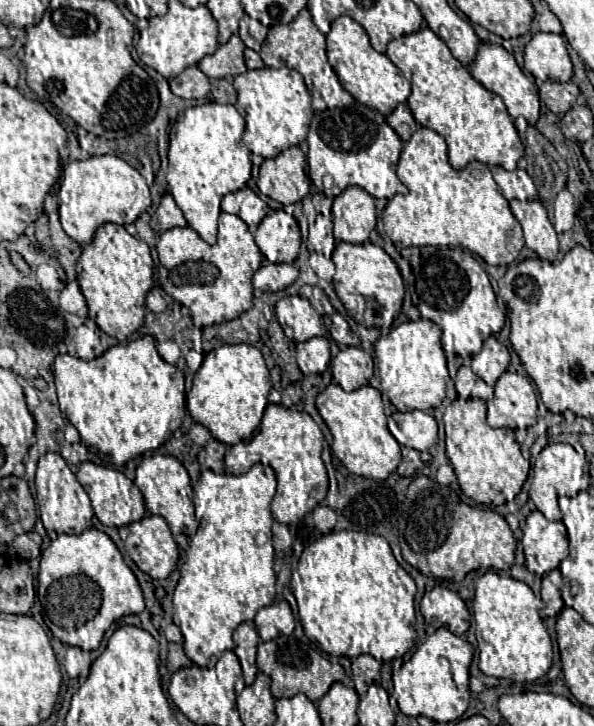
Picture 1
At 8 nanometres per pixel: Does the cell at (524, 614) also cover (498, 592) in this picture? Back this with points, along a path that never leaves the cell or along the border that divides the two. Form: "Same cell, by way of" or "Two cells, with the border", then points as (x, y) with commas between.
Same cell, by way of (504, 596)

